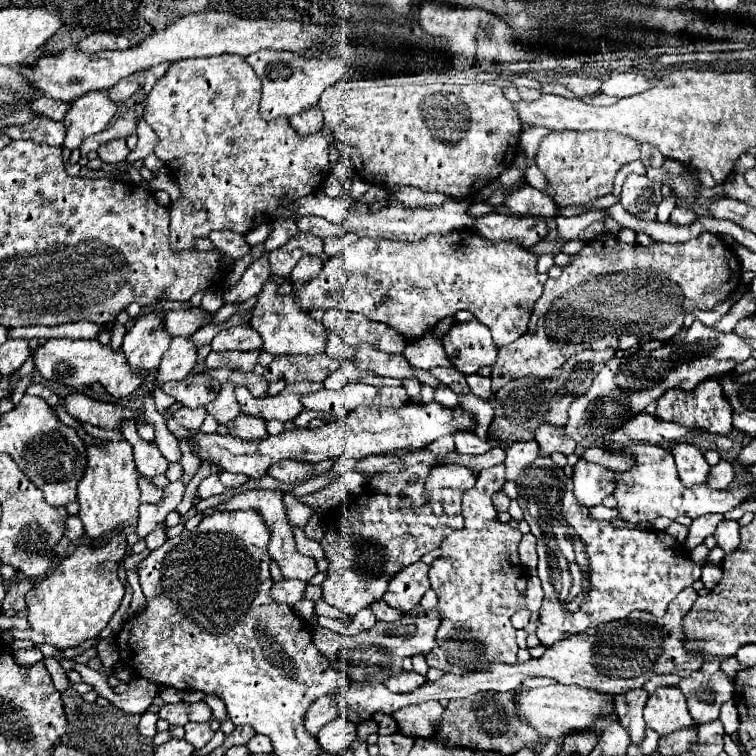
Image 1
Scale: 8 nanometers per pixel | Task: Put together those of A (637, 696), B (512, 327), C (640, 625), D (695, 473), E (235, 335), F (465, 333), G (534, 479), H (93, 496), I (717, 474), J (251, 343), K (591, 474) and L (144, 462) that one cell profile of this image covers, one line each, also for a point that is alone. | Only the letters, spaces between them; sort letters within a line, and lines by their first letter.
A
B
C
D
E J
F
G
H
I
K
L

